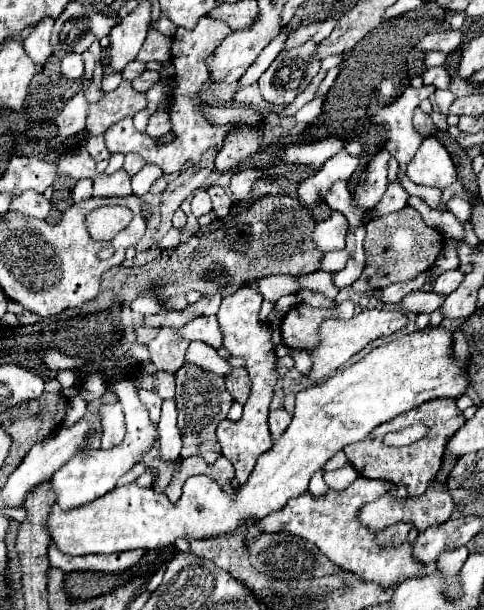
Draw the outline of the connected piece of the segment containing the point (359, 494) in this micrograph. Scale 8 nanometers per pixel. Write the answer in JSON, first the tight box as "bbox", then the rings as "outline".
{"bbox":[257,477,425,587],"outline":[[[357,477],[357,481],[351,487],[347,487],[345,491],[339,491],[339,493],[329,491],[317,499],[311,497],[309,493],[295,497],[283,507],[283,511],[277,511],[277,513],[257,521],[257,527],[263,531],[269,531],[269,533],[271,531],[287,531],[287,533],[299,535],[299,537],[315,543],[335,565],[339,565],[345,571],[355,573],[359,579],[363,579],[367,583],[377,583],[379,587],[395,587],[407,579],[419,577],[425,571],[425,563],[419,563],[411,555],[411,545],[407,541],[401,547],[381,551],[373,543],[375,533],[365,531],[365,527],[361,527],[361,523],[357,523],[357,507],[361,507],[361,503],[369,503],[369,501],[377,499],[385,491],[393,491],[395,495],[407,497],[405,487],[397,487],[393,483],[379,481],[379,479]]]}

